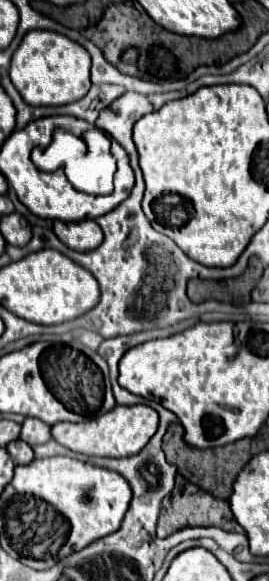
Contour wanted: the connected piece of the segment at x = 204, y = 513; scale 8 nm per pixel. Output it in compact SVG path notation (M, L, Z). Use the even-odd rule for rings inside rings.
M177 475L175 477L175 487L173 487L173 493L169 493L161 505L161 513L159 513L159 523L157 523L157 537L167 537L179 529L185 529L185 527L221 527L225 531L237 531L237 533L245 533L245 529L235 521L233 513L231 513L231 507L229 507L229 501L223 501L223 499L217 499L213 497L211 493L203 491L201 487L189 483L185 477Z

